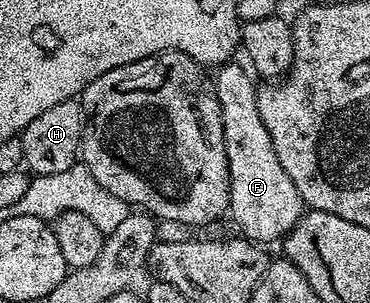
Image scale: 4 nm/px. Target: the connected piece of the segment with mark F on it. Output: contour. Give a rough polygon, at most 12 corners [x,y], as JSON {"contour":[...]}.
{"contour":[[238,61],[213,76],[228,153],[228,215],[281,241],[304,204]]}

